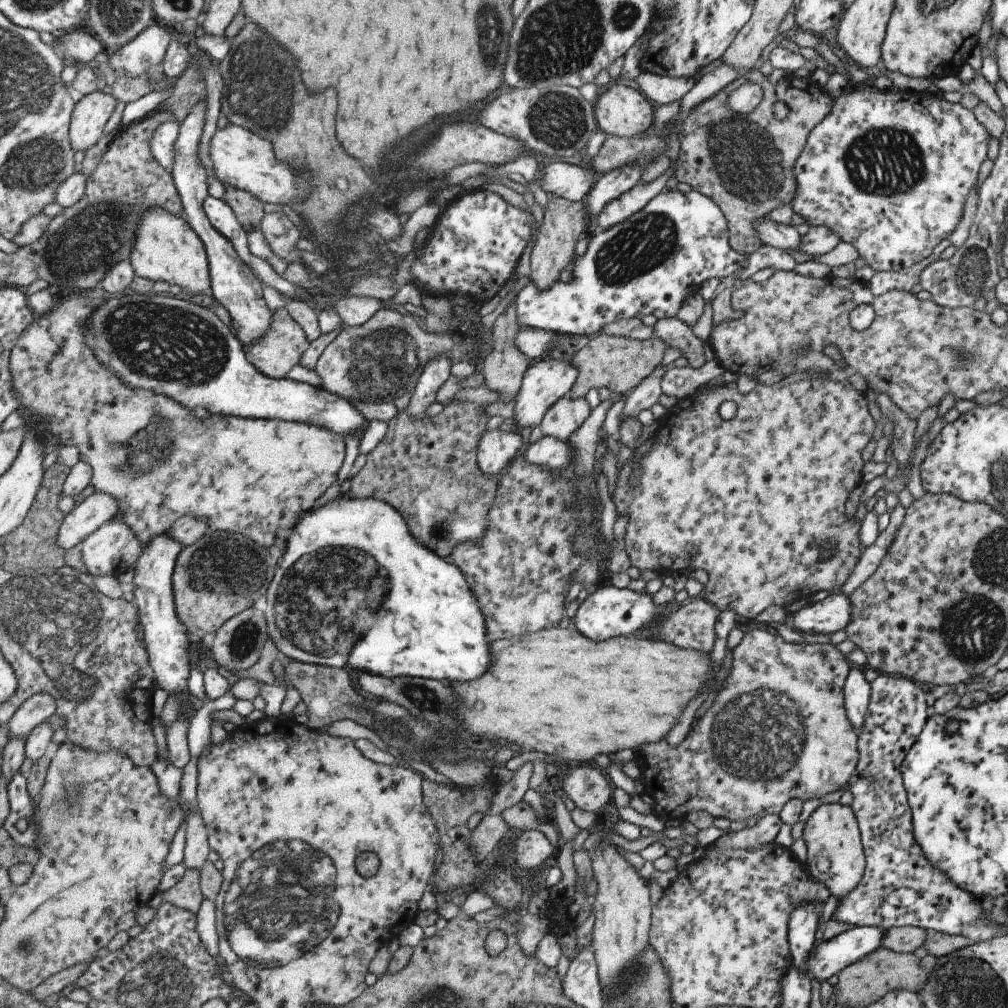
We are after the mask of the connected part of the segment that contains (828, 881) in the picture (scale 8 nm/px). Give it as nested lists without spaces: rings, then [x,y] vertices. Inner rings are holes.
[[[821,804],[817,806],[805,826],[803,826],[803,842],[807,846],[807,866],[811,876],[815,876],[821,884],[827,886],[827,890],[841,902],[855,886],[861,882],[861,876],[865,872],[865,854],[863,854],[863,842],[861,842],[861,830],[857,826],[857,818],[853,814],[851,806],[841,806],[841,804]],[[817,856],[827,856],[829,868],[821,874],[817,872]]]

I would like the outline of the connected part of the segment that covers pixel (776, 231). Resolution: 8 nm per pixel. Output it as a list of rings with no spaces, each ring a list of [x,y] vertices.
[[[765,216],[757,222],[753,222],[753,230],[755,230],[757,238],[763,242],[763,246],[769,244],[769,246],[775,246],[779,250],[787,250],[789,254],[797,256],[801,236],[797,234],[797,230],[793,226],[777,224]]]

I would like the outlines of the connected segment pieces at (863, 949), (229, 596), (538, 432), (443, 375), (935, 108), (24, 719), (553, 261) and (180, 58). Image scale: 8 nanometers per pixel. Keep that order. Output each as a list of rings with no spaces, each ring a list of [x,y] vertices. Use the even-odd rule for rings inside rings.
[[[851,928],[847,932],[831,932],[829,940],[815,942],[813,952],[803,968],[825,984],[829,976],[839,974],[843,968],[877,950],[883,938],[885,932],[879,928]]]
[[[211,530],[205,538],[185,548],[177,560],[173,586],[177,612],[191,638],[201,640],[209,632],[217,634],[231,618],[253,608],[261,596],[269,594],[277,568],[279,560],[273,556],[271,548],[253,542],[243,534]]]
[[[563,396],[561,400],[557,400],[545,414],[545,420],[541,422],[541,426],[535,426],[531,430],[531,436],[527,440],[527,444],[535,444],[541,442],[547,436],[559,438],[563,442],[567,442],[567,438],[571,438],[571,434],[589,418],[589,404],[585,402],[585,398],[569,398]]]
[[[437,356],[433,358],[433,362],[427,364],[427,368],[423,370],[423,376],[411,396],[411,402],[407,406],[407,412],[413,418],[425,420],[429,416],[425,416],[427,408],[435,402],[439,388],[447,382],[447,378],[451,376],[451,366],[455,362],[451,360],[451,356]]]
[[[855,84],[851,88],[845,88],[843,94],[833,100],[831,112],[809,132],[807,142],[793,166],[797,190],[789,206],[793,208],[795,214],[799,214],[807,222],[807,226],[827,226],[839,238],[839,242],[851,244],[859,252],[859,256],[865,260],[865,266],[869,266],[871,270],[897,272],[903,268],[911,268],[923,262],[939,242],[947,240],[955,230],[955,226],[961,222],[965,198],[973,188],[973,184],[977,182],[977,172],[981,162],[987,160],[987,138],[989,138],[987,130],[973,118],[971,110],[965,110],[959,104],[949,104],[941,96],[933,96],[927,92],[907,92],[897,88],[877,90],[875,86]]]
[[[51,692],[35,694],[33,698],[29,698],[25,704],[21,704],[17,714],[9,722],[11,740],[29,738],[41,724],[45,724],[47,718],[59,712],[59,704],[61,704],[61,698],[55,698]]]
[[[547,196],[549,202],[545,204],[545,218],[539,230],[533,254],[531,254],[531,282],[537,284],[541,290],[547,290],[555,284],[559,270],[563,270],[571,260],[575,260],[575,242],[585,228],[585,210],[581,202],[571,202],[561,196]]]
[[[173,28],[173,32],[175,32],[175,34],[171,34],[173,40],[171,40],[171,46],[169,46],[167,56],[163,56],[161,68],[163,68],[165,78],[175,78],[175,82],[169,84],[167,88],[159,90],[159,92],[149,92],[149,94],[141,96],[139,100],[125,104],[125,110],[123,110],[123,116],[121,116],[121,126],[127,126],[127,124],[131,124],[133,120],[143,118],[147,112],[155,110],[161,102],[165,102],[165,100],[171,96],[171,92],[173,92],[177,80],[189,70],[189,66],[191,66],[191,62],[193,62],[193,52],[189,52],[187,46],[179,44],[177,32],[181,32],[181,30],[179,30],[179,28]]]

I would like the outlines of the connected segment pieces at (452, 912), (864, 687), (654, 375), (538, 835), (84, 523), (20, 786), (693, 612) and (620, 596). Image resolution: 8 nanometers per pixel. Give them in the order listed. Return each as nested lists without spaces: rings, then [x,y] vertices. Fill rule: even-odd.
[[[437,888],[437,894],[433,894],[435,896],[435,900],[439,902],[439,906],[437,906],[437,914],[441,916],[441,918],[445,918],[445,920],[453,920],[455,916],[459,916],[459,914],[467,914],[467,916],[475,916],[475,914],[479,914],[479,912],[483,912],[483,910],[489,910],[489,908],[499,908],[495,902],[493,902],[493,898],[489,898],[489,896],[485,896],[485,894],[481,894],[481,892],[477,892],[477,890],[471,890],[471,894],[467,896],[467,900],[465,900],[465,904],[463,906],[455,906],[455,904],[451,904],[451,902],[445,902],[445,894],[441,894],[439,892],[439,888]]]
[[[851,668],[843,686],[843,696],[845,696],[845,714],[855,728],[855,734],[861,732],[869,698],[871,698],[871,684],[865,680],[863,668]]]
[[[655,368],[647,378],[643,378],[623,400],[625,408],[621,412],[621,420],[625,418],[637,418],[641,410],[649,410],[653,404],[657,404],[657,398],[663,394],[661,392],[661,380],[667,368]]]
[[[541,830],[521,832],[519,840],[515,842],[515,860],[519,868],[539,870],[543,868],[551,852],[553,852],[553,846],[549,844],[549,840]]]
[[[95,492],[83,504],[79,504],[73,512],[67,514],[61,532],[59,532],[59,548],[69,550],[73,546],[81,546],[93,532],[113,522],[121,514],[121,500],[107,492]]]
[[[19,770],[19,772],[13,776],[13,780],[9,782],[7,792],[9,792],[11,814],[9,814],[7,822],[5,822],[5,828],[11,832],[11,836],[13,836],[19,844],[39,850],[39,846],[43,844],[39,826],[37,826],[37,820],[35,820],[35,814],[37,814],[37,808],[39,808],[39,800],[35,800],[35,798],[29,794],[29,784],[27,784],[25,774],[23,774],[21,770]],[[21,818],[25,818],[25,820],[27,820],[27,826],[29,826],[25,832],[19,832],[19,828],[17,828],[17,822],[19,822]]]
[[[693,596],[691,602],[683,604],[679,610],[675,610],[673,614],[667,614],[663,622],[659,622],[657,632],[653,634],[653,640],[659,642],[667,642],[673,644],[677,648],[685,648],[685,650],[699,650],[699,652],[711,652],[715,646],[715,620],[717,620],[719,608],[709,604],[703,596]]]
[[[609,582],[599,584],[579,604],[579,608],[571,620],[571,628],[581,632],[585,638],[589,638],[593,642],[605,642],[609,638],[627,636],[627,634],[633,634],[633,632],[639,632],[641,628],[645,628],[651,622],[651,618],[655,616],[653,606],[655,606],[653,596],[649,596],[645,592],[639,594],[633,590],[619,590],[619,588],[613,588]]]

